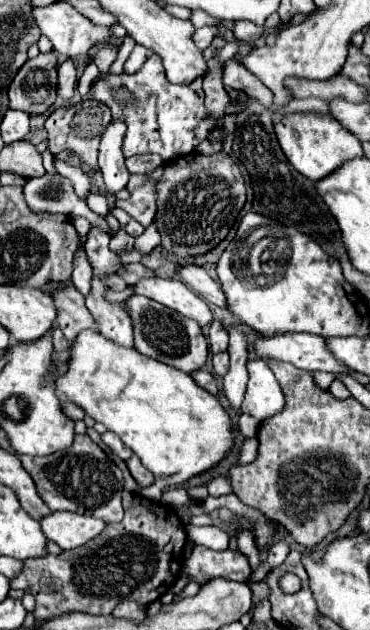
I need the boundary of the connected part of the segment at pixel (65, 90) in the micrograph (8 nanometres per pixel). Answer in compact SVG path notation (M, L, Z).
M72 60L64 62L58 68L58 96L68 104L74 96L74 88L76 88L76 66L72 64Z

